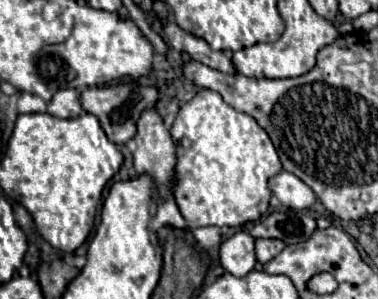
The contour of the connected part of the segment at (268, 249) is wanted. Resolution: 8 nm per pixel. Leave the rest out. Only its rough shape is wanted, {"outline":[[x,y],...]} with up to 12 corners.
{"outline":[[256,239],[256,259],[272,261],[286,245],[278,239]]}

